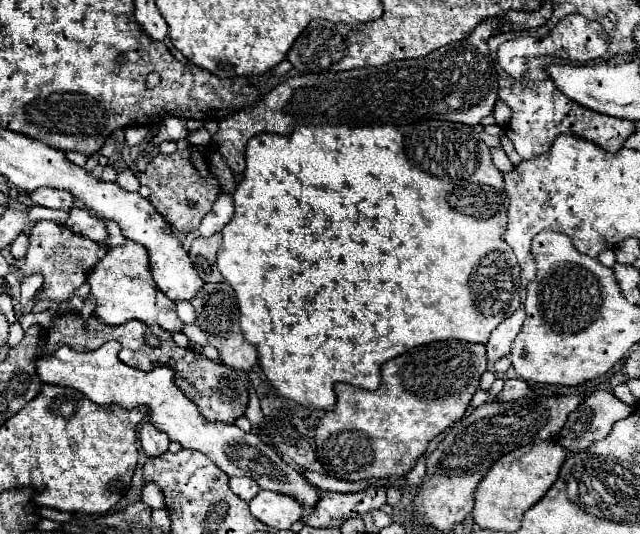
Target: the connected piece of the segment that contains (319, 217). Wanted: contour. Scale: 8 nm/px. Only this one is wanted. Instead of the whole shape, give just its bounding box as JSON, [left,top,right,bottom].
[217,121,521,409]

